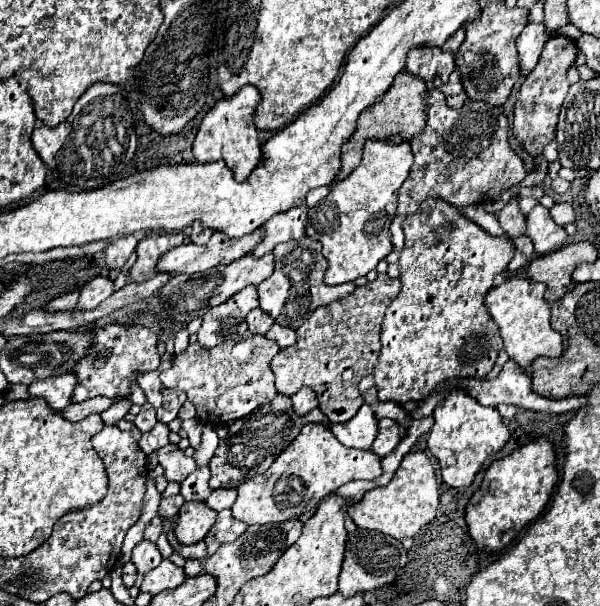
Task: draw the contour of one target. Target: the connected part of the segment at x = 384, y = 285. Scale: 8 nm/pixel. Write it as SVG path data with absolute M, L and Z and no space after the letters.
M378 275L364 287L356 287L356 291L348 297L334 301L328 307L318 307L300 325L300 329L296 329L298 341L274 355L272 373L276 377L276 389L282 395L294 395L300 387L310 387L318 397L320 411L328 417L330 423L350 421L364 403L358 391L358 383L376 367L382 347L382 319L398 291L400 279Z

